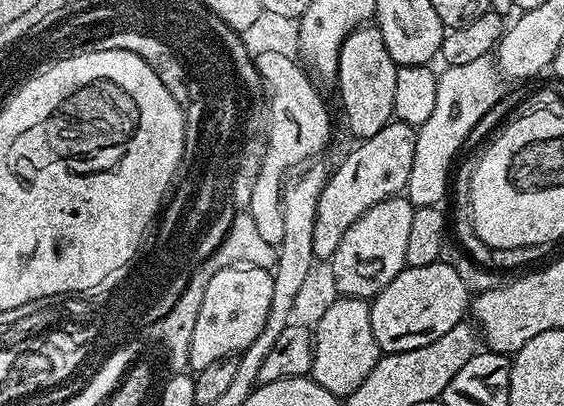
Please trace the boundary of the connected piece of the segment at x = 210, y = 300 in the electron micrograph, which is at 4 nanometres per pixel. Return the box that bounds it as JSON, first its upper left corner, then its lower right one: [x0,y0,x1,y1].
[191,266,273,371]

